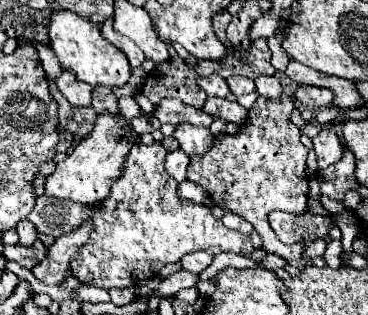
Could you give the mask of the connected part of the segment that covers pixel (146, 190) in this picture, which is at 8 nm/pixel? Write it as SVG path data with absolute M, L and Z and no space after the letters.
M153 142L151 146L145 144L135 144L129 152L129 158L125 160L125 170L123 176L115 182L111 196L93 210L93 206L77 206L73 202L61 202L51 196L39 196L35 208L29 212L27 220L31 220L37 228L39 234L51 234L59 238L59 234L69 234L85 222L85 218L93 218L93 230L89 234L89 242L81 246L79 254L73 256L71 260L71 272L79 282L89 284L89 286L99 286L99 288L129 288L135 286L141 280L147 280L155 276L165 264L171 262L181 262L181 258L189 252L195 250L205 250L213 256L221 252L235 252L235 254L253 254L253 244L247 234L241 234L237 230L229 230L223 226L219 218L211 214L211 210L203 204L195 204L191 200L179 198L177 194L177 180L169 178L169 174L163 168L167 150L161 146L161 142Z

